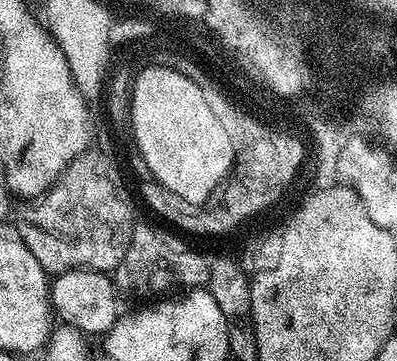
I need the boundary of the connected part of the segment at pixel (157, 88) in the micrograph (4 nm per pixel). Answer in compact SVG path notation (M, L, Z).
M172 68L143 69L134 80L131 126L139 154L155 179L184 202L200 200L225 168L232 145L196 82Z

